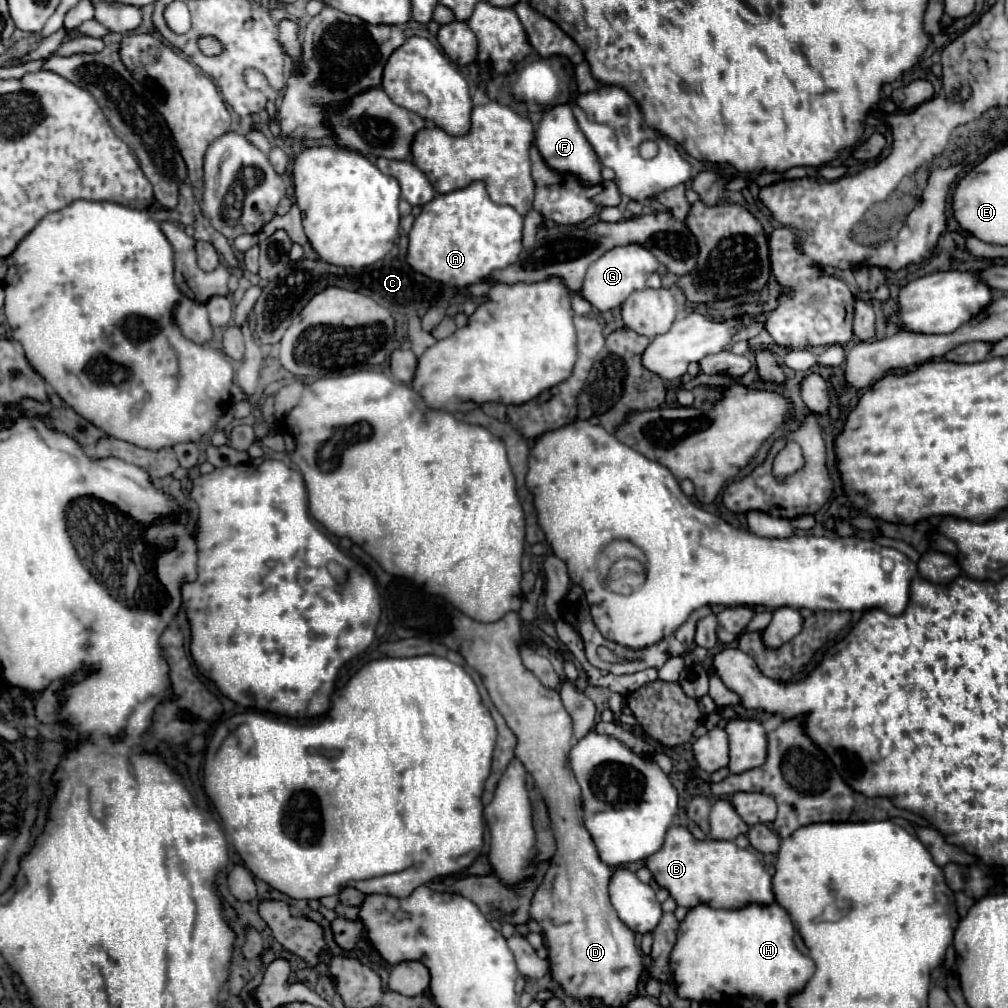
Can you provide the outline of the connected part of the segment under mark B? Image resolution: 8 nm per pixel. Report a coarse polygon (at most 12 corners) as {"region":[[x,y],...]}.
{"region":[[671,826],[645,860],[677,906],[775,900],[751,850]]}

